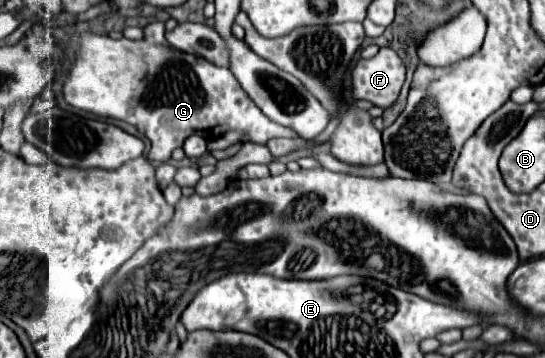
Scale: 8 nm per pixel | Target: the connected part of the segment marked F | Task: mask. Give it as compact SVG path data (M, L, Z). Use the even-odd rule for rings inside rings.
M380 48L374 58L360 58L351 70L352 98L368 100L386 110L398 100L404 78L406 68L400 56L390 48Z

